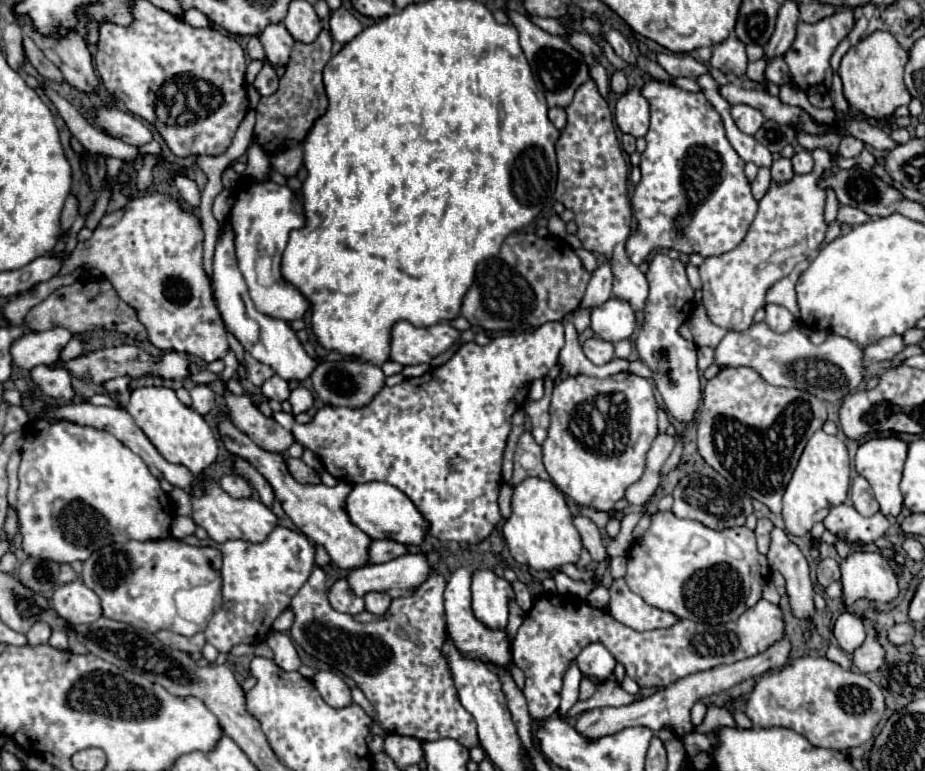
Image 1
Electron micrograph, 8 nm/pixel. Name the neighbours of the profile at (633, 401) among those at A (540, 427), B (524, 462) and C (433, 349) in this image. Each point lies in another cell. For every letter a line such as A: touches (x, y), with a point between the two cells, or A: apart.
A: touches (549, 413)
B: touches (543, 463)
C: apart

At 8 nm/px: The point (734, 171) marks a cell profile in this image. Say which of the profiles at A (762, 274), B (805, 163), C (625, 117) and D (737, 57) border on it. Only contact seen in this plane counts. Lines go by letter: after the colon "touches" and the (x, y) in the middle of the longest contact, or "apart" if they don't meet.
A: touches (743, 236)
B: apart
C: touches (649, 110)
D: apart

